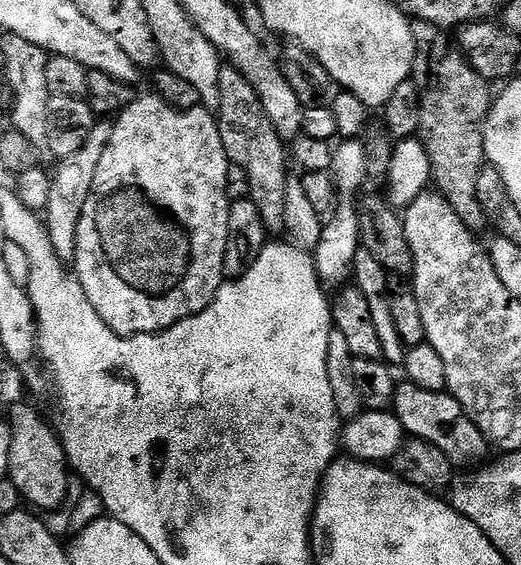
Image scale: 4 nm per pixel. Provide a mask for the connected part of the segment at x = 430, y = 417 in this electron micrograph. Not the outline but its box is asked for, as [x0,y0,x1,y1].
[393,380,489,463]

